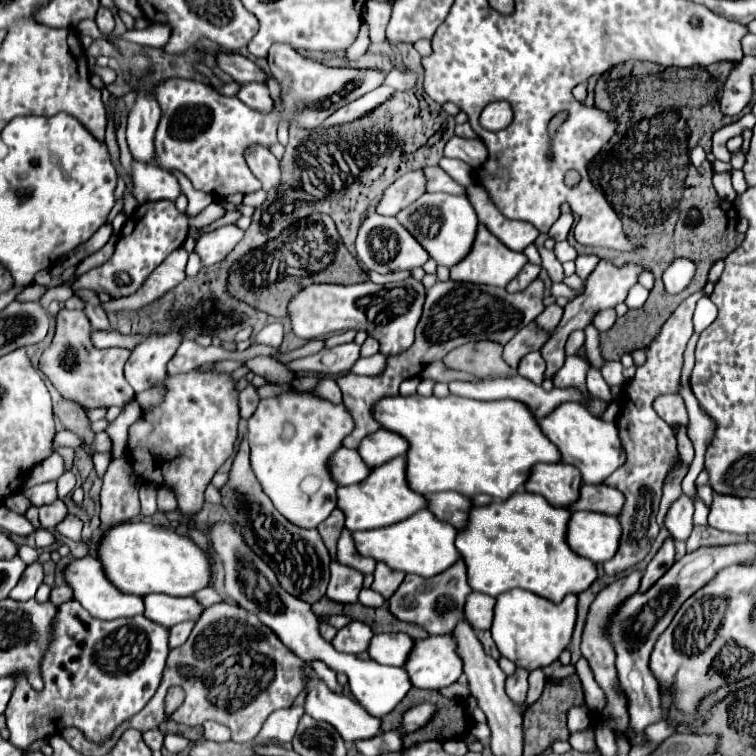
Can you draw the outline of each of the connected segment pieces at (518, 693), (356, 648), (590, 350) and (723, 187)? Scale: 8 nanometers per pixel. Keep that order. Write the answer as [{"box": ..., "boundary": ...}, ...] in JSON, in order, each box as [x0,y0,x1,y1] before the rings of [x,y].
[{"box":[504,668,528,704],"boundary":[[[516,668],[516,672],[506,678],[504,692],[508,694],[508,698],[512,702],[518,702],[520,704],[520,702],[526,700],[526,690],[528,690],[528,670]]]},{"box":[332,622,372,654],"boundary":[[[350,622],[346,628],[338,630],[334,640],[332,640],[332,646],[338,650],[338,652],[348,652],[348,654],[360,654],[366,650],[366,644],[370,642],[370,636],[372,636],[372,630],[364,624],[364,622]]]},{"box":[584,324,605,370],"boundary":[[[591,324],[584,329],[584,333],[586,339],[586,353],[590,360],[590,363],[592,363],[595,368],[598,368],[598,370],[600,370],[605,360],[601,355],[601,350],[599,346],[599,332]]]},{"box":[712,172,736,202],"boundary":[[[728,172],[726,174],[714,174],[712,180],[714,180],[714,188],[716,188],[718,196],[722,196],[728,202],[732,202],[736,198],[736,192],[734,192],[734,188],[730,184],[730,174]]]}]

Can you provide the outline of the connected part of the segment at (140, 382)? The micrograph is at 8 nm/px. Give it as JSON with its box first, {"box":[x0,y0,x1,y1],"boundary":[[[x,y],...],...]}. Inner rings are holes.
{"box":[124,332,184,394],"boundary":[[[182,332],[150,334],[132,350],[124,374],[136,394],[148,390],[154,382],[166,376],[166,364],[170,362],[182,340],[184,340]]]}

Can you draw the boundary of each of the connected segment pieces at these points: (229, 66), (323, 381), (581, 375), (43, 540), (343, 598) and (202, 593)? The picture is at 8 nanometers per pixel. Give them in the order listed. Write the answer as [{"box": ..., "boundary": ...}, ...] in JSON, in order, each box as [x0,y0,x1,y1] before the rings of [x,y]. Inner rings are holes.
[{"box":[216,52,266,82],"boundary":[[[228,52],[228,54],[216,54],[216,66],[230,74],[236,82],[246,82],[246,80],[262,80],[266,82],[264,72],[246,56]]]},{"box":[308,378,342,404],"boundary":[[[320,378],[318,384],[312,390],[308,390],[308,392],[318,396],[318,398],[322,398],[322,400],[332,402],[332,404],[340,404],[342,402],[340,388],[338,388],[338,384],[332,378]]]},{"box":[554,356,590,390],"boundary":[[[568,356],[564,366],[560,368],[560,372],[554,376],[554,386],[556,388],[578,388],[578,390],[586,390],[586,370],[590,368],[590,364],[582,358],[576,356]]]},{"box":[34,528,55,548],"boundary":[[[40,528],[34,532],[36,548],[46,548],[55,542],[54,534],[46,529]]]},{"box":[326,562,364,604],"boundary":[[[332,562],[330,566],[332,576],[326,596],[338,604],[356,604],[364,576],[354,568],[342,566],[340,562]]]},{"box":[192,588,222,606],"boundary":[[[202,588],[202,590],[198,590],[196,594],[192,594],[192,598],[196,598],[196,600],[200,600],[204,606],[208,606],[208,604],[216,604],[216,602],[220,602],[222,598],[214,592],[214,588]]]}]

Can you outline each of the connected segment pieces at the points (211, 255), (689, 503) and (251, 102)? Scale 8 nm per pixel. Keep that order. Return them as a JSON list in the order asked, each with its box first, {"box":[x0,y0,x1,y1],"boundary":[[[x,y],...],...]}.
[{"box":[194,224,244,266],"boundary":[[[234,224],[222,226],[210,234],[204,234],[198,238],[194,252],[200,256],[202,266],[212,266],[218,264],[226,258],[226,254],[240,242],[244,232],[236,228]]]},{"box":[664,494,694,542],"boundary":[[[682,494],[668,508],[668,512],[664,516],[664,526],[668,528],[668,532],[676,540],[684,542],[686,536],[690,536],[690,532],[692,532],[692,514],[694,514],[694,500],[690,500],[690,496],[686,496],[686,494]]]},{"box":[236,82,270,110],"boundary":[[[248,82],[240,84],[240,90],[236,94],[244,104],[258,108],[258,110],[270,110],[270,92],[266,84],[260,82]]]}]

